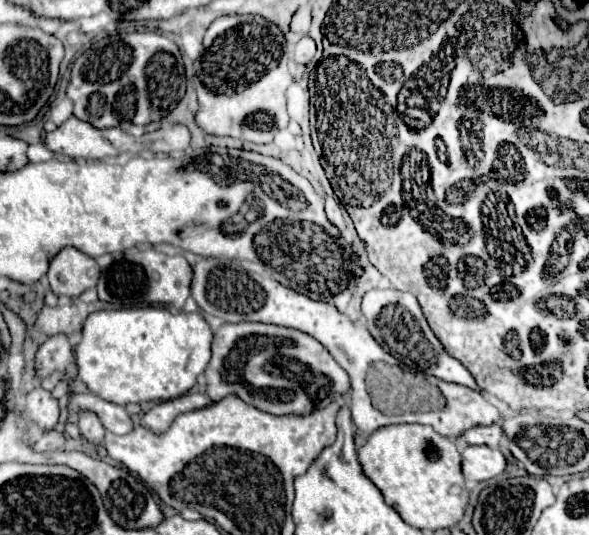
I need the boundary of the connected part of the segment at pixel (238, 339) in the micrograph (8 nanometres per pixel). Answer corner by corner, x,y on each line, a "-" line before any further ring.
225,323
213,333
211,351
213,357
205,369
211,401
235,393
257,409
287,415
309,413
347,395
347,371
317,339
297,329
267,323

